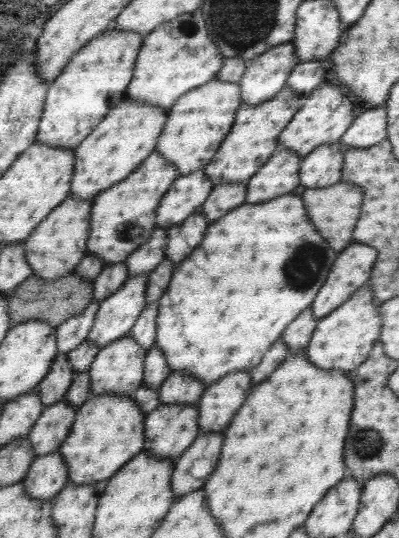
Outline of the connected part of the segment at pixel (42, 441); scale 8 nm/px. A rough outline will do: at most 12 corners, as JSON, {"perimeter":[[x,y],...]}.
{"perimeter":[[44,407],[27,435],[34,458],[60,448],[76,410]]}

